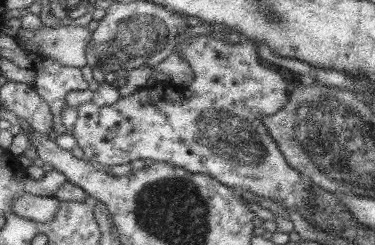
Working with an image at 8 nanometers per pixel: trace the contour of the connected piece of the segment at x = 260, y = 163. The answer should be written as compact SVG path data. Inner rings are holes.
M195 35L173 45L174 52L188 63L193 72L193 80L188 87L176 88L170 82L156 82L151 87L120 97L108 106L85 102L76 107L77 119L70 127L70 135L83 152L82 159L95 161L94 165L103 170L112 165L129 164L135 159L153 159L182 167L193 174L210 175L232 189L239 187L240 191L249 191L254 196L279 201L281 207L297 211L299 215L309 212L309 209L313 213L306 180L286 162L260 122L261 118L271 117L286 105L287 82L280 72L264 64L254 43L242 38L237 44L225 44L210 35Z

